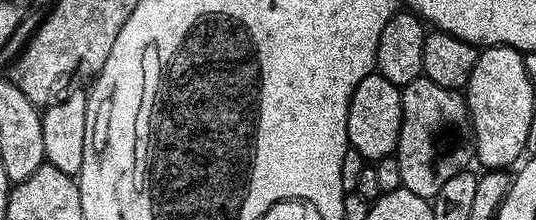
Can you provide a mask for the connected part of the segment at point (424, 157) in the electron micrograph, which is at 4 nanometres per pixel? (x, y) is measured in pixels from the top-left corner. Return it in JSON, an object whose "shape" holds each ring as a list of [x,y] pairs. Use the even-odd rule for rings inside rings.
{"shape":[[[417,76],[412,82],[401,85],[402,90],[402,121],[400,122],[400,138],[398,139],[398,151],[396,157],[399,162],[400,178],[402,179],[401,187],[407,188],[412,194],[420,194],[420,198],[433,201],[436,194],[440,194],[440,190],[447,184],[447,182],[456,178],[458,172],[467,171],[471,167],[472,161],[475,159],[474,155],[474,127],[470,121],[470,111],[466,105],[465,95],[459,89],[445,88],[444,86],[436,86],[436,82],[432,82],[426,76]]]}

